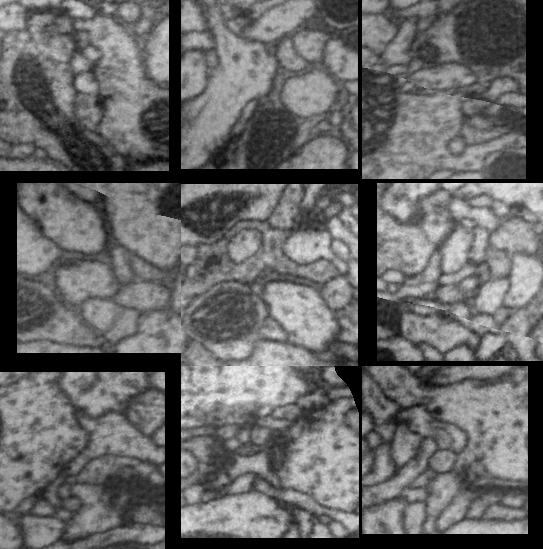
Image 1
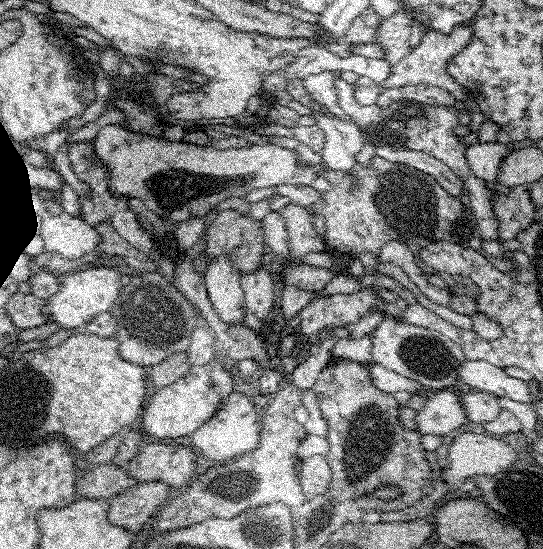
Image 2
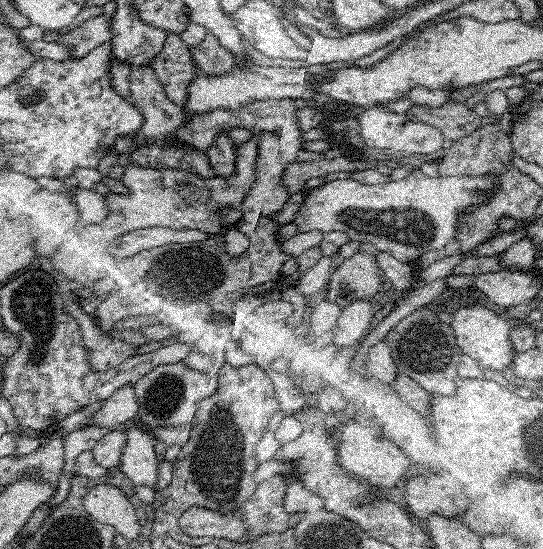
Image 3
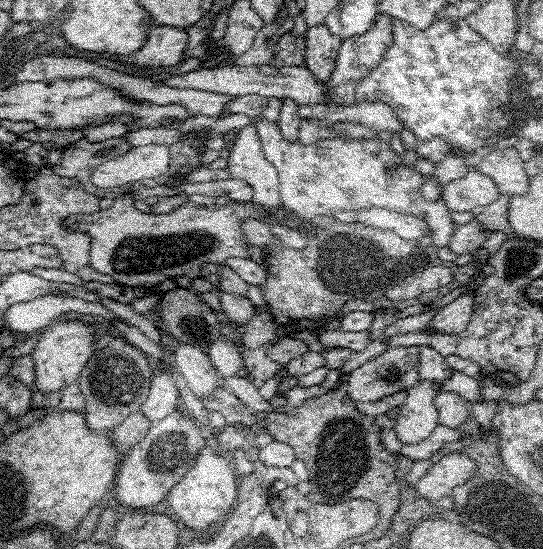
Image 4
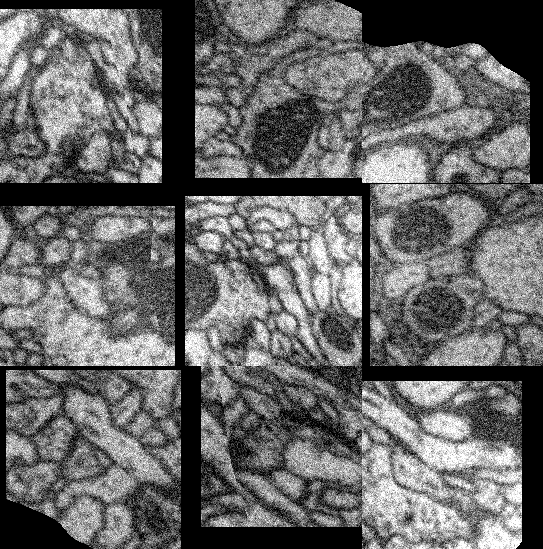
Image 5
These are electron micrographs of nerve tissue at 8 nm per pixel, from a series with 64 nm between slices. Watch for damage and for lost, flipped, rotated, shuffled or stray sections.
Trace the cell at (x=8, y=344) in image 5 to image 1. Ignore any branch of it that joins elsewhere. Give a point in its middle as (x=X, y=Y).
(x=41, y=509)

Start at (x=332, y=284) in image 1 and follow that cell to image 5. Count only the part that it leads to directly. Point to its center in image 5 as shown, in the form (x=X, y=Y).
(x=513, y=360)

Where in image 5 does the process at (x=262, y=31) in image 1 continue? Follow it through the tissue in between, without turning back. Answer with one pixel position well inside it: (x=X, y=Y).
(x=150, y=175)

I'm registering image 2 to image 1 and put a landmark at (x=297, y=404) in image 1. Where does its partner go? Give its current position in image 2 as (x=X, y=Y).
(x=71, y=21)

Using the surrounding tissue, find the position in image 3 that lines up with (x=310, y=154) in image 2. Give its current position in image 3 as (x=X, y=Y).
(x=302, y=197)

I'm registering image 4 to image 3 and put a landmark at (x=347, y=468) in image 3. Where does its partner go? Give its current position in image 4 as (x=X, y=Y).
(x=231, y=497)

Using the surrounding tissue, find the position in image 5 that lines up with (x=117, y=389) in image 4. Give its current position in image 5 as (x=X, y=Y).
(x=438, y=304)

